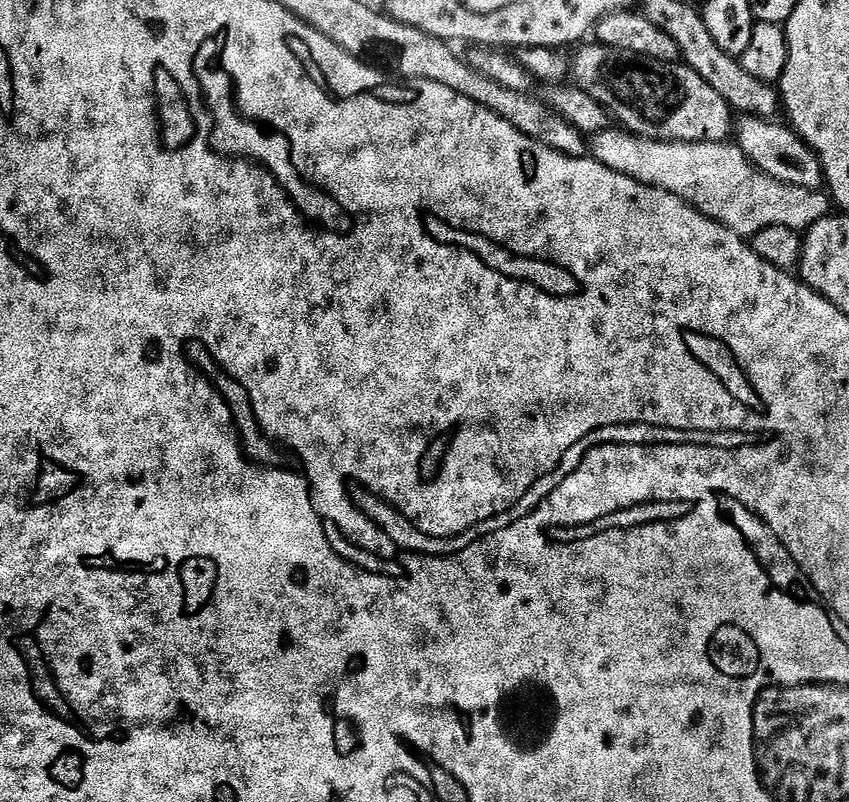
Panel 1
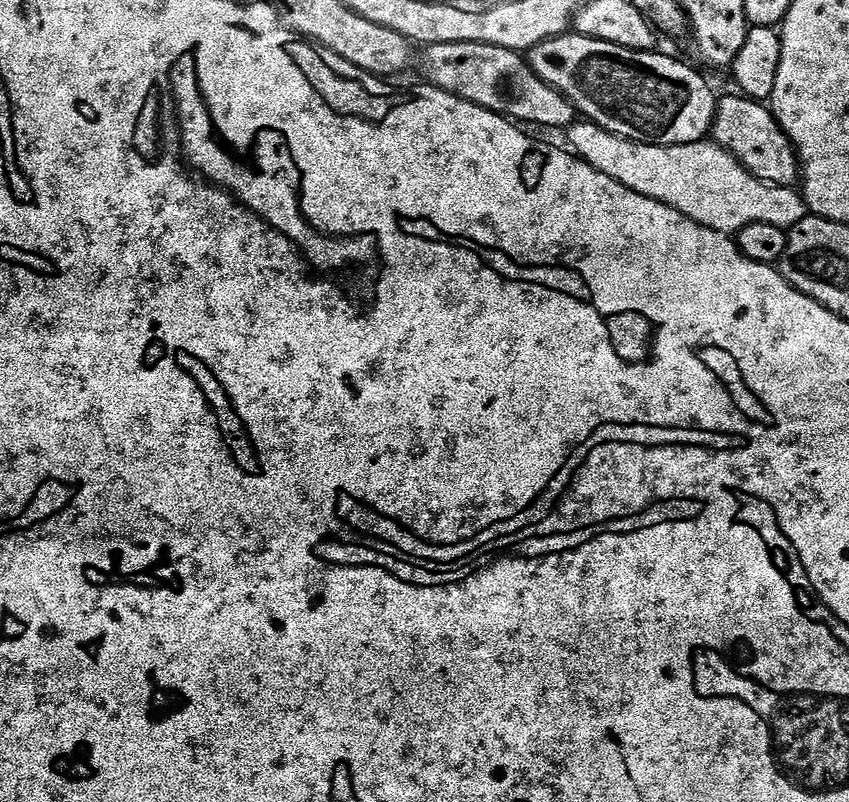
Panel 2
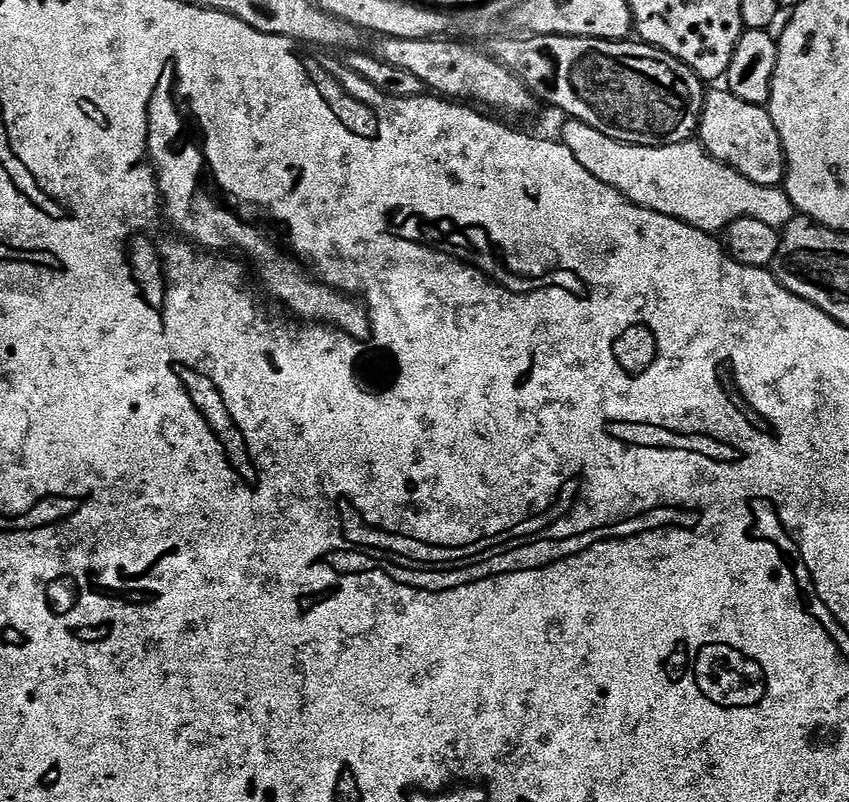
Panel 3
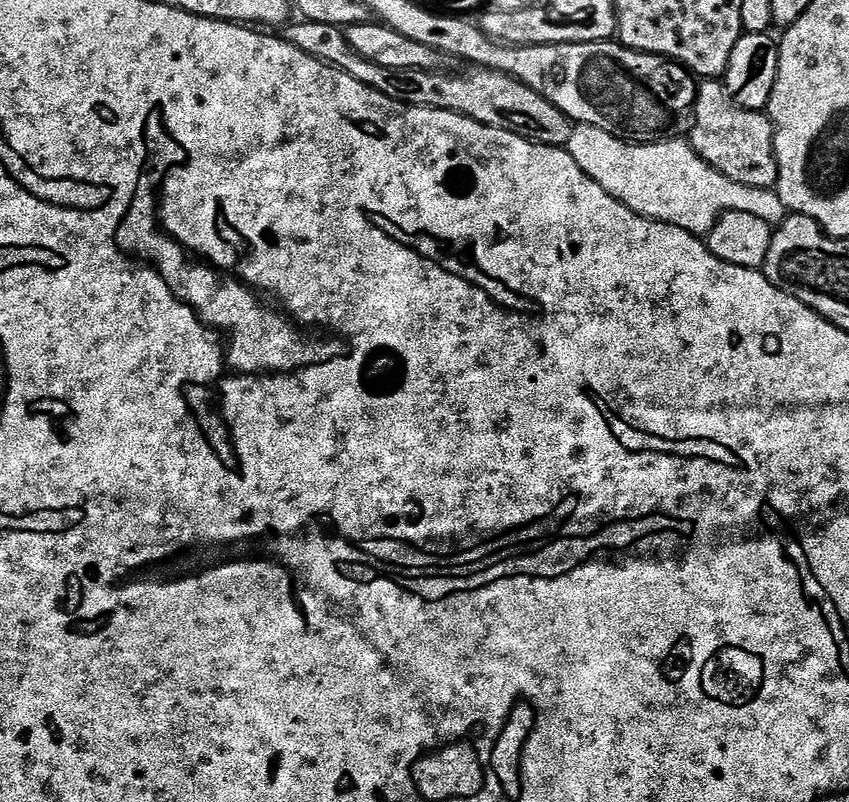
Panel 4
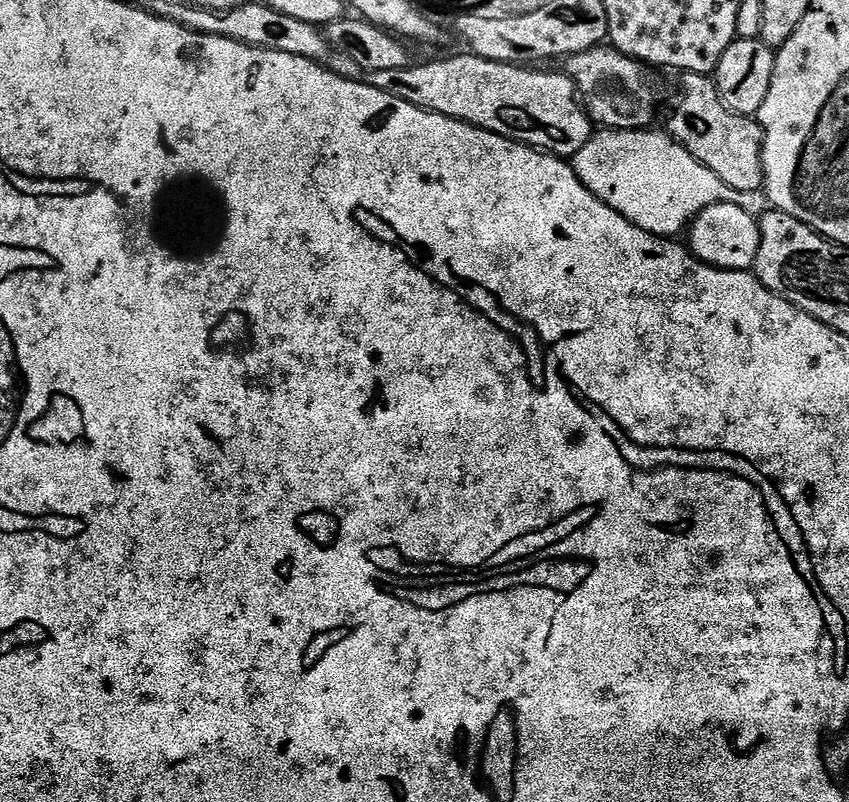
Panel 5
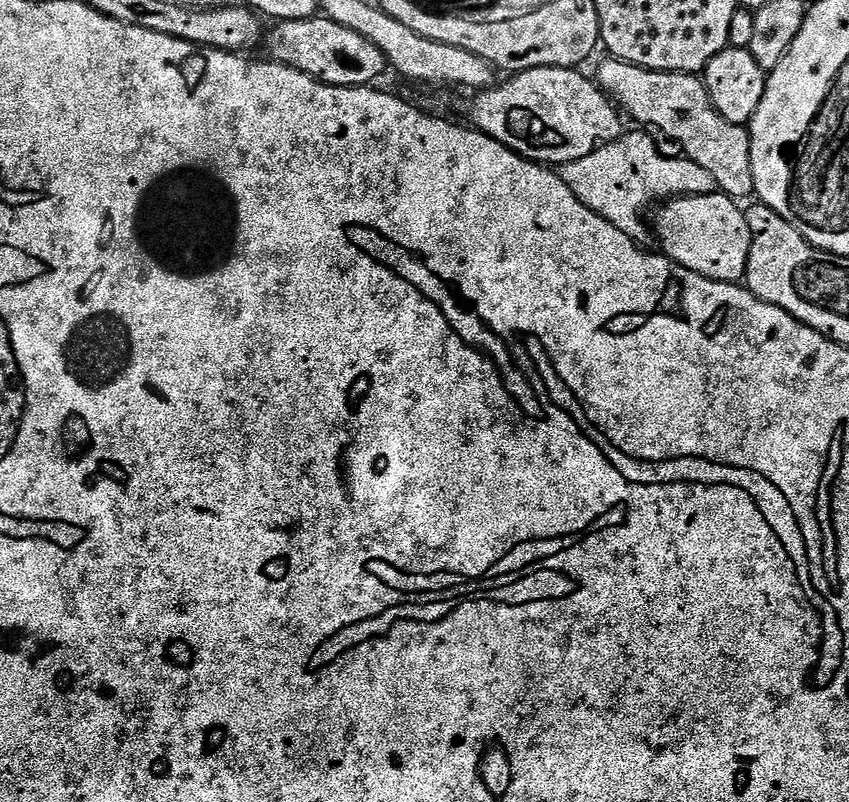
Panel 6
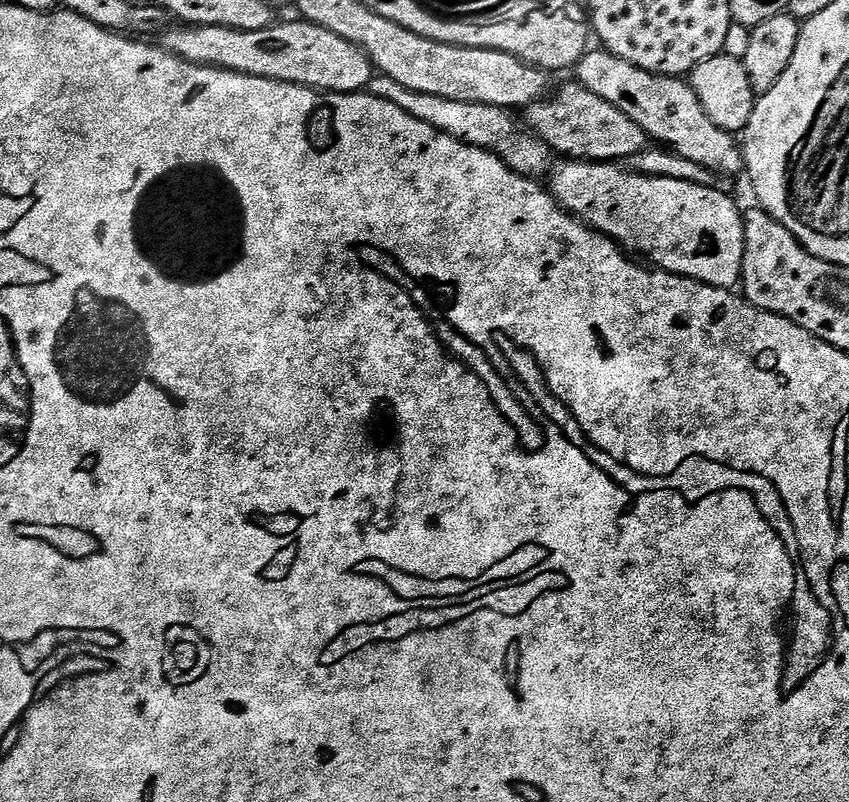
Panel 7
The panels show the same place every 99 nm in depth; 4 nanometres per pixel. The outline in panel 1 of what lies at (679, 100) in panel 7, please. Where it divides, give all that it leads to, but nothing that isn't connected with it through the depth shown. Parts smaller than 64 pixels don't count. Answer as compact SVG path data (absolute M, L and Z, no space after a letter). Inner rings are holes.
M741 115L734 124L734 142L742 154L746 154L750 163L770 178L786 182L790 186L823 189L824 167L816 157L816 152L787 123L776 123L775 119L763 120L760 116Z

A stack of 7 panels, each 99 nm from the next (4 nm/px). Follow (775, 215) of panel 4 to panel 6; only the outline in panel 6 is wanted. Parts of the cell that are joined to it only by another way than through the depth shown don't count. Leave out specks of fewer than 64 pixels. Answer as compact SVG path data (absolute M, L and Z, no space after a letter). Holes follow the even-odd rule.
M625 131L614 142L578 158L578 162L559 165L560 177L590 210L609 220L622 234L637 244L647 245L650 228L644 225L644 207L655 200L667 202L677 196L708 196L717 191L714 174L702 170L693 160L663 156L647 131Z

